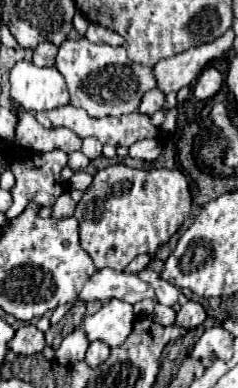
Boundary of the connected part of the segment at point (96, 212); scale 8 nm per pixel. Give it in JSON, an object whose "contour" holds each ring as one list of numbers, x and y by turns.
{"contour":[[111,165,111,167,105,167,101,171,97,171,97,175,93,177,93,183,85,189,85,195,77,203,77,209,75,209,75,215,73,217,79,221,81,247,89,253,89,257,95,263,95,267,97,269,109,267,109,269,115,269,115,271,123,271,137,255,141,255,141,253,155,255,155,251,159,249,159,245,165,245,171,239,171,235,181,227,181,223,189,217,189,211,191,211,191,193,189,193,189,183,187,183,187,179,185,179,185,175,181,171,177,171,177,169,149,169,149,171,145,171,145,169,131,169,127,165]]}

